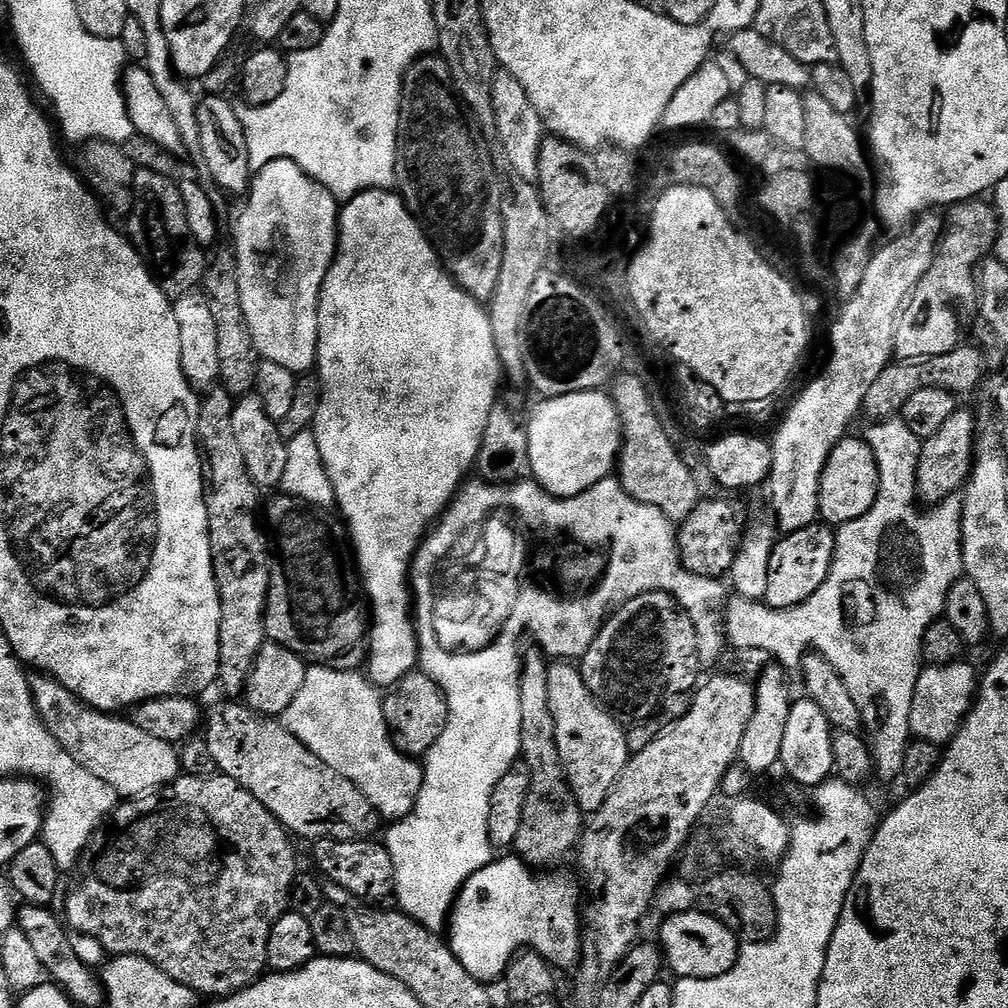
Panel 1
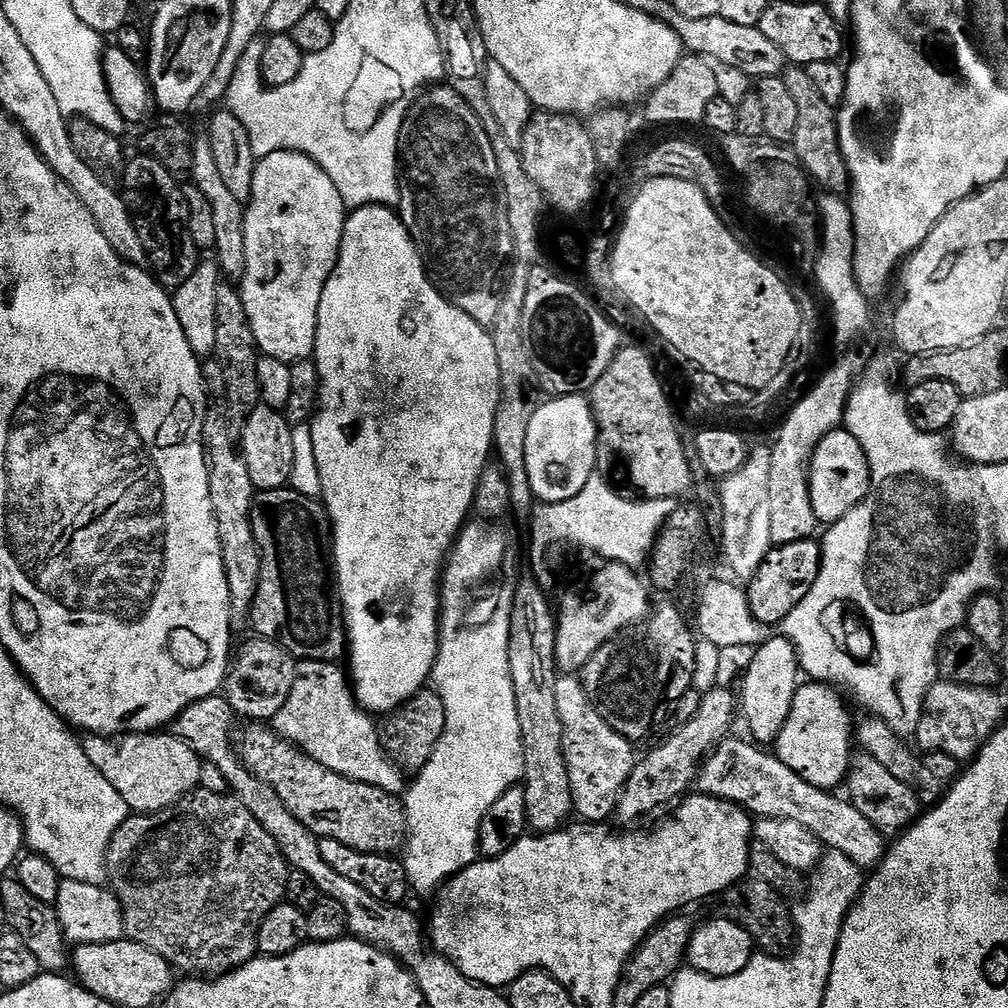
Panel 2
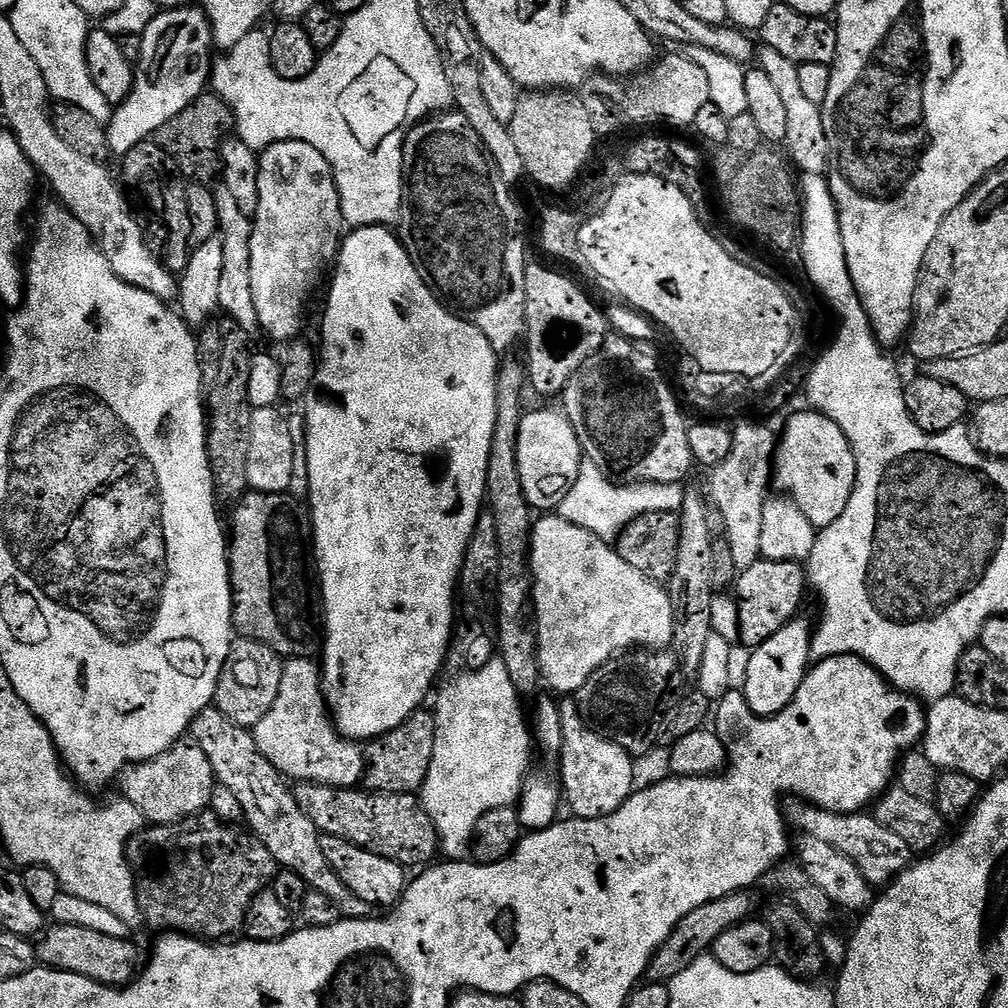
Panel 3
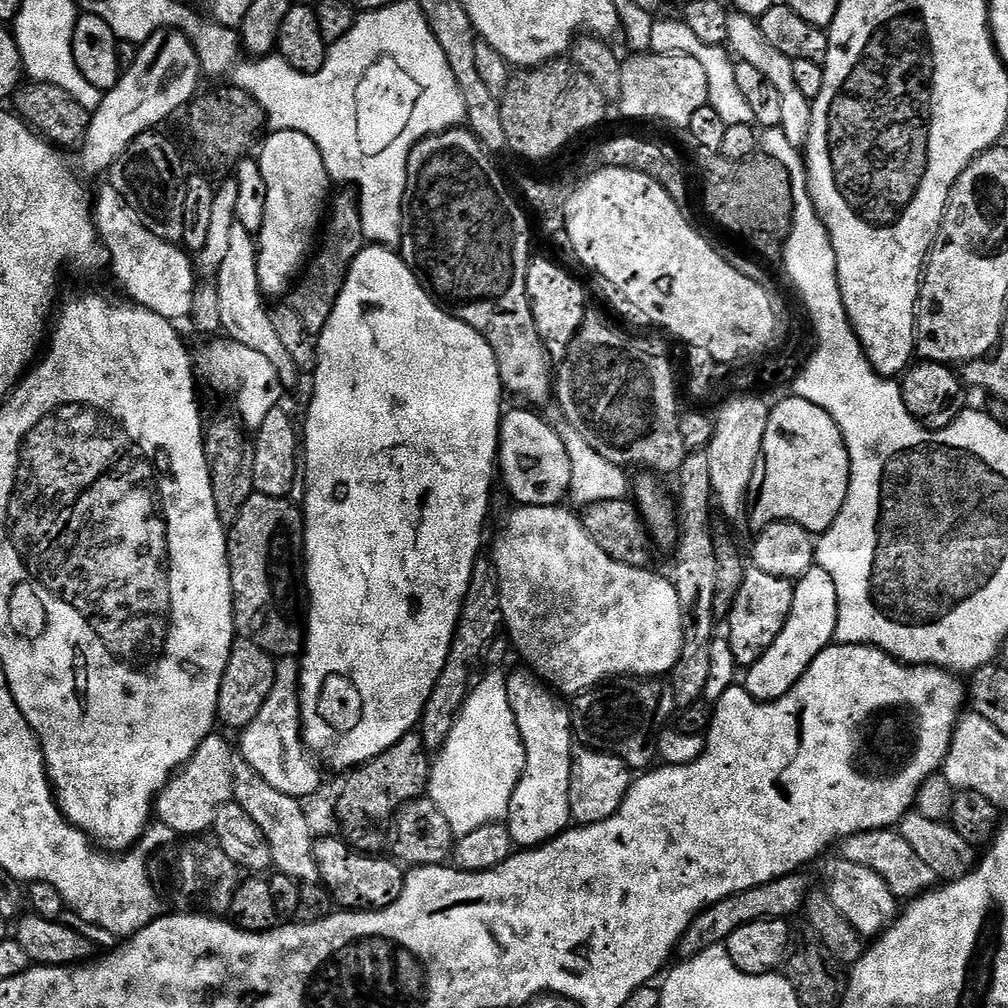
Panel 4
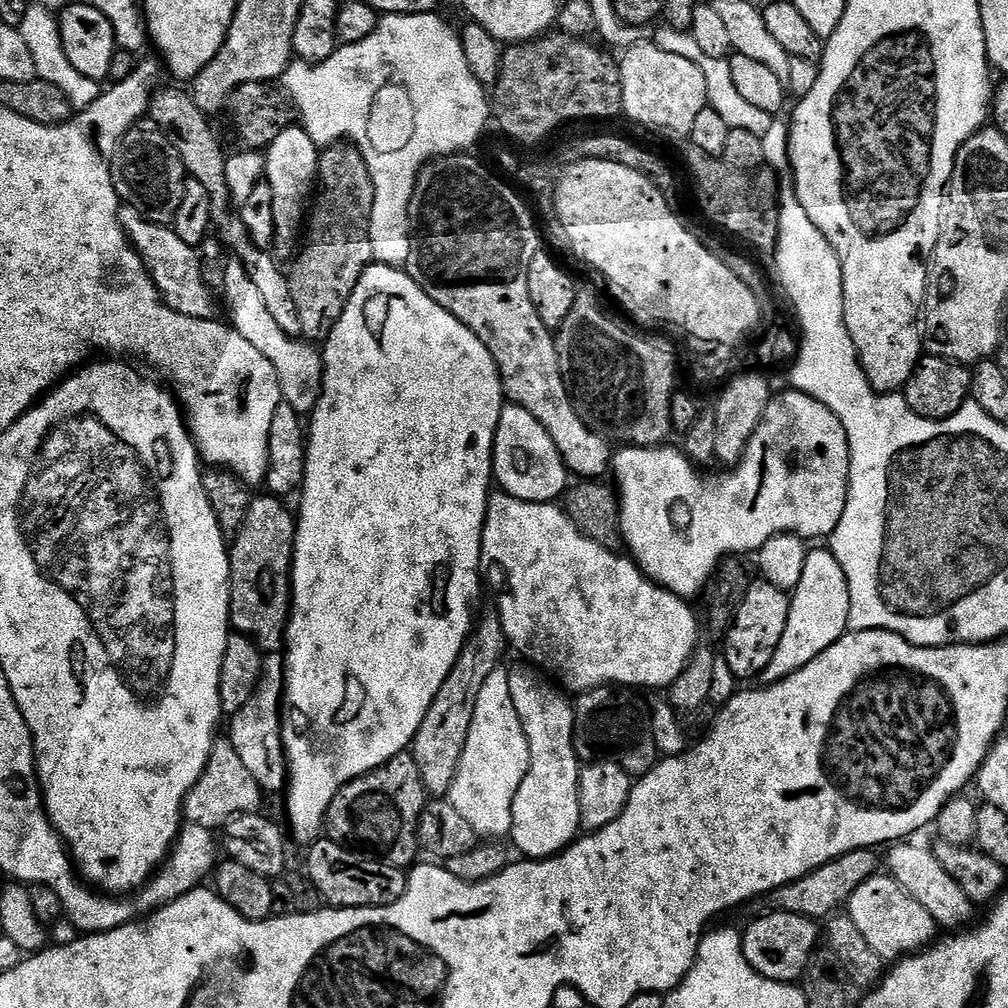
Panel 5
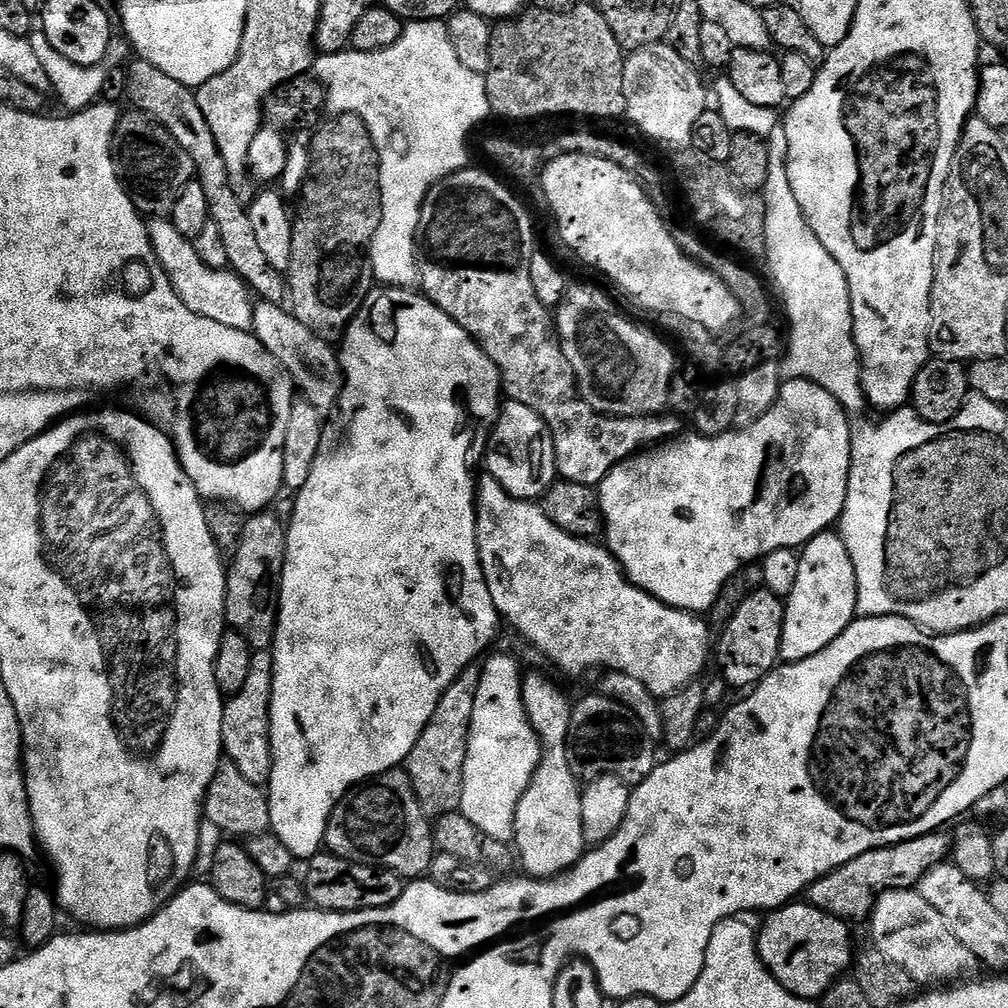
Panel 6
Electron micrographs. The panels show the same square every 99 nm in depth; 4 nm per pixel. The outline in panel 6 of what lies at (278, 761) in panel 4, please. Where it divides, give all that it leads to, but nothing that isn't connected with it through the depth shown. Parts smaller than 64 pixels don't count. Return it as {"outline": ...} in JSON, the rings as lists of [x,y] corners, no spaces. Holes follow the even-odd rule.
{"outline":[[[253,651],[246,686],[238,694],[227,697],[222,714],[222,742],[227,763],[238,766],[249,782],[267,785],[272,773],[272,743],[270,742],[270,702],[274,682],[274,662],[271,651]]]}

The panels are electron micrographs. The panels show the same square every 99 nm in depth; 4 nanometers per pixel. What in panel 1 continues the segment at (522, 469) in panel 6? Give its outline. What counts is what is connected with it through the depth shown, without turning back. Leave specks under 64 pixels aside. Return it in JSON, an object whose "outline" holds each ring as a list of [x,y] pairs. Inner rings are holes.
{"outline":[[[603,391],[595,392],[571,392],[565,396],[554,396],[544,398],[539,401],[541,404],[532,412],[532,417],[527,417],[526,427],[528,430],[528,467],[530,469],[531,479],[546,489],[552,496],[577,496],[586,490],[590,490],[598,482],[609,479],[613,475],[614,469],[618,464],[620,455],[620,446],[622,443],[622,425],[620,416],[616,412],[616,405],[612,402],[611,395],[605,394]]]}

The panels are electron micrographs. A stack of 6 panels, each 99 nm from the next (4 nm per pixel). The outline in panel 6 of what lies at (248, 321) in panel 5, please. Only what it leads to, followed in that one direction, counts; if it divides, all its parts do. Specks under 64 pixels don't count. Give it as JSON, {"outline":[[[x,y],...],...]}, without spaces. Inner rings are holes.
{"outline":[[[263,302],[257,303],[252,309],[251,331],[260,339],[264,349],[278,361],[303,399],[321,410],[331,409],[335,405],[340,397],[342,373],[337,349],[329,341],[318,338],[314,330],[306,330],[306,326],[302,326],[302,322],[298,322],[298,318],[281,305]]]}

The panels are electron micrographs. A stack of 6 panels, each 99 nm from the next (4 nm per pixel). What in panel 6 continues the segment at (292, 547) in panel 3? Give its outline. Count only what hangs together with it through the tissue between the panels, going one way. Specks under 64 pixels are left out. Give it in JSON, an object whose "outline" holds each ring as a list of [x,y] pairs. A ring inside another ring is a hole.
{"outline":[[[272,510],[249,515],[244,522],[242,542],[236,552],[231,553],[226,568],[226,594],[224,595],[224,618],[231,631],[242,634],[253,650],[271,649],[276,637],[276,621],[280,619],[280,583],[284,573],[284,559],[288,549],[288,534],[282,522]]]}

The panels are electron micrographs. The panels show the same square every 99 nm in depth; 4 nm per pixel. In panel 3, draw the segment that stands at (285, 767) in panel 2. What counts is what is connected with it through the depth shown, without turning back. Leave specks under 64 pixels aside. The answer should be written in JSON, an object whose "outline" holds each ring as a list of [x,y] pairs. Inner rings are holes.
{"outline":[[[302,782],[295,787],[294,795],[300,809],[311,818],[311,822],[323,835],[342,838],[360,849],[378,854],[378,858],[390,858],[406,870],[431,865],[437,859],[436,828],[426,814],[423,803],[415,795],[361,790]]]}

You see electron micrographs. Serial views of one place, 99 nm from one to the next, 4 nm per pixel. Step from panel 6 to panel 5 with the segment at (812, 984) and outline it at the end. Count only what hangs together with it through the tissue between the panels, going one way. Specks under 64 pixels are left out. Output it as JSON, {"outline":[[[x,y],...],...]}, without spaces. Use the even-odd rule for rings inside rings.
{"outline":[[[775,910],[769,911],[769,913],[769,916],[758,917],[748,929],[743,929],[742,950],[744,951],[744,957],[746,958],[746,962],[750,962],[750,966],[758,974],[762,974],[774,982],[791,984],[799,981],[807,973],[808,961],[812,959],[818,948],[816,943],[819,940],[821,943],[822,928],[817,921],[811,920],[808,916],[799,916],[798,914],[778,912]]]}

